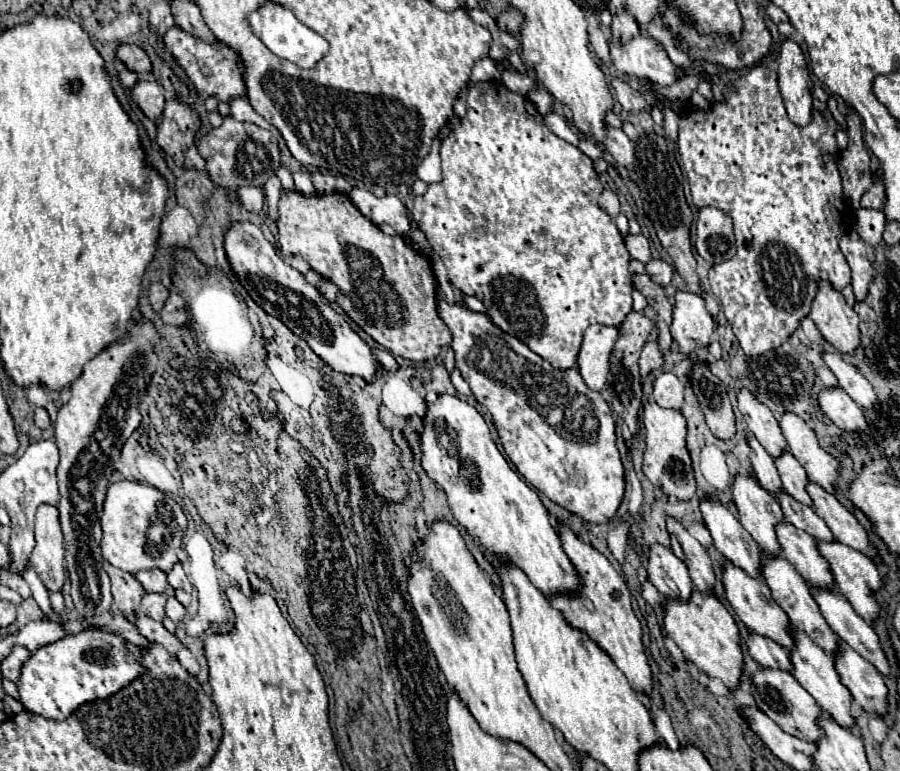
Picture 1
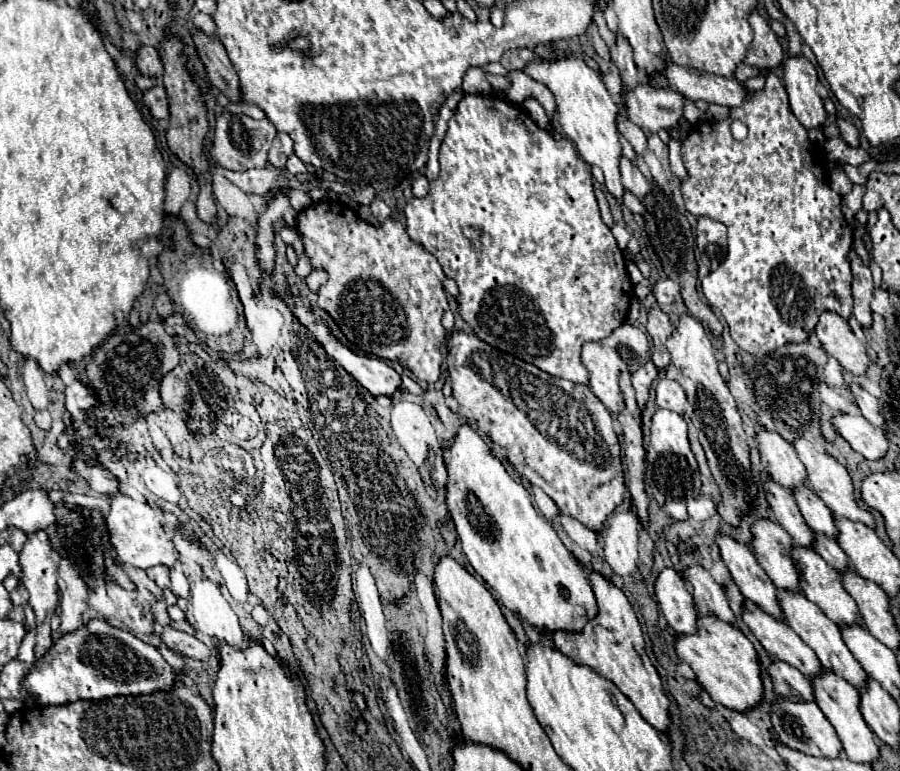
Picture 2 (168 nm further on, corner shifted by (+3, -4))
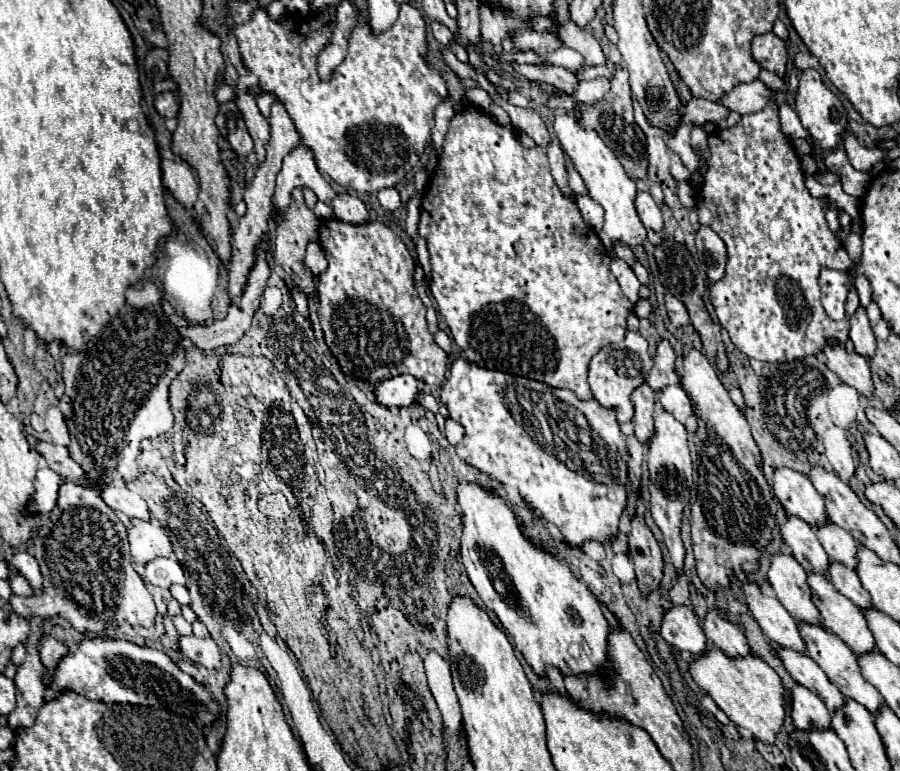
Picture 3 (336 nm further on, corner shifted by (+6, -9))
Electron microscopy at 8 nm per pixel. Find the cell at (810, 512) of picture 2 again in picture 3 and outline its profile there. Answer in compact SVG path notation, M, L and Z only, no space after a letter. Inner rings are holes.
M826 522L822 526L816 524L816 526L812 526L812 530L818 536L818 540L824 546L830 560L840 562L848 568L856 568L856 564L858 564L858 560L856 560L858 542L852 538L852 534L848 534L844 528L836 526L834 522Z

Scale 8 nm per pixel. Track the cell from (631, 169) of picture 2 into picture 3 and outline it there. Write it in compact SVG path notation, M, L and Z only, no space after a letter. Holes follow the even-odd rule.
M638 190L638 194L636 194L636 212L638 212L638 216L640 216L640 220L646 228L652 228L654 232L664 230L660 208L656 206L656 202L652 200L652 196L648 192Z

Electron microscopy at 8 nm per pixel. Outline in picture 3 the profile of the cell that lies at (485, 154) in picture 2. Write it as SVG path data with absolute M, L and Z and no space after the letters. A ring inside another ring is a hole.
M466 106L462 112L450 122L450 130L446 134L446 140L442 144L442 154L438 168L432 172L430 182L422 194L422 204L420 204L420 224L418 224L418 234L426 240L426 248L430 254L430 264L432 264L432 296L438 302L438 310L444 316L454 340L462 350L466 352L466 358L492 370L502 370L510 372L516 376L532 378L538 382L544 382L554 388L568 388L574 390L574 394L580 400L590 400L592 392L588 386L588 362L590 358L606 344L620 342L626 334L626 316L632 312L630 300L622 294L618 280L610 272L610 256L600 242L598 234L592 230L590 224L580 214L578 202L574 194L564 194L550 172L548 156L544 146L534 146L534 148L524 148L518 140L518 134L514 128L504 128L486 114L484 110L476 106Z

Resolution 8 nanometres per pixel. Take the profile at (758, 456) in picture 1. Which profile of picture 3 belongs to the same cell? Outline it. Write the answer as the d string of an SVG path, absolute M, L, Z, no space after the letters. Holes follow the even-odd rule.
M788 514L786 522L780 526L780 534L804 570L822 574L828 570L828 554L804 520Z

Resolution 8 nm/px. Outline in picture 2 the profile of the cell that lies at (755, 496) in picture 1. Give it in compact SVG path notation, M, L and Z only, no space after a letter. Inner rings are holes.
M769 519L753 523L753 553L777 589L799 591L799 571L791 559L795 547L791 535Z

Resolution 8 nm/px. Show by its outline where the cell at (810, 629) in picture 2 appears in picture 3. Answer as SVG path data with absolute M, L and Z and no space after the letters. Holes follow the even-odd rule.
M800 622L798 624L798 630L800 630L800 636L804 638L804 644L806 644L806 654L826 672L828 680L848 698L854 698L856 702L860 702L862 706L866 706L868 712L876 712L878 706L882 704L882 696L880 692L864 680L860 668L858 668L858 662L856 662L856 654L832 632L824 630L822 626L818 624L806 624L806 622Z

